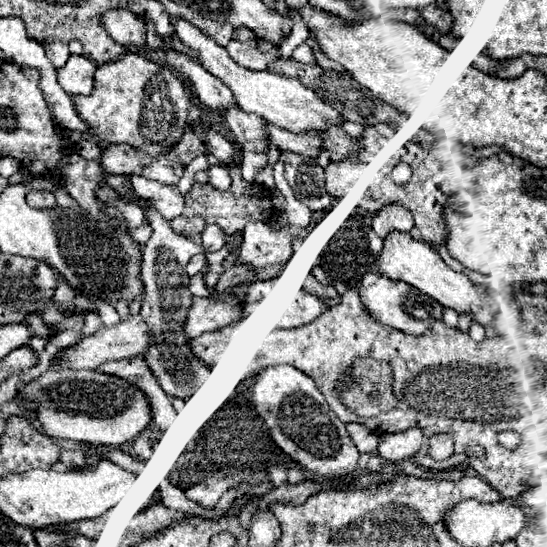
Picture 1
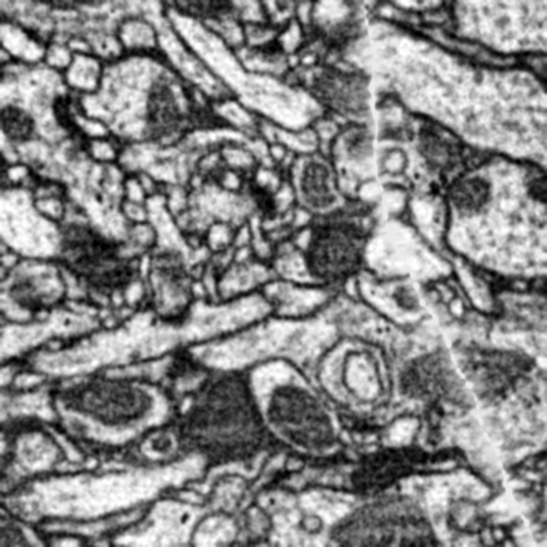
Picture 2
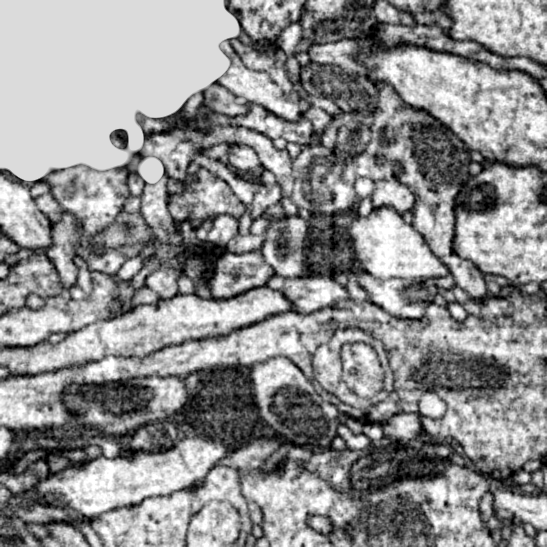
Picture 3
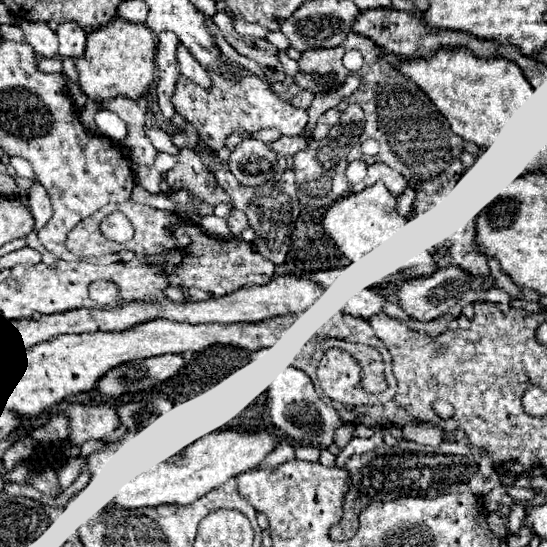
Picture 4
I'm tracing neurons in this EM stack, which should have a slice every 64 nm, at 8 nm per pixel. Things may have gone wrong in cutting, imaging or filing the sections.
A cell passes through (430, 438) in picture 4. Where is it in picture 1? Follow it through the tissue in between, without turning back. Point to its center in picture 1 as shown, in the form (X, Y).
(394, 448)

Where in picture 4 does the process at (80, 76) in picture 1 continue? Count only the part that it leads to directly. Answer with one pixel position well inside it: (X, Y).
(72, 39)

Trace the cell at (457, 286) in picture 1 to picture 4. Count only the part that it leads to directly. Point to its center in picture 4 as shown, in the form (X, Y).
(361, 224)

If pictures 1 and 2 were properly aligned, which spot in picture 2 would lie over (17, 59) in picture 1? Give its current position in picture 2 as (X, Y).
(21, 60)

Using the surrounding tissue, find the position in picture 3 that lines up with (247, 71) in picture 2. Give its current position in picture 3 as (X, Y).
(246, 67)

